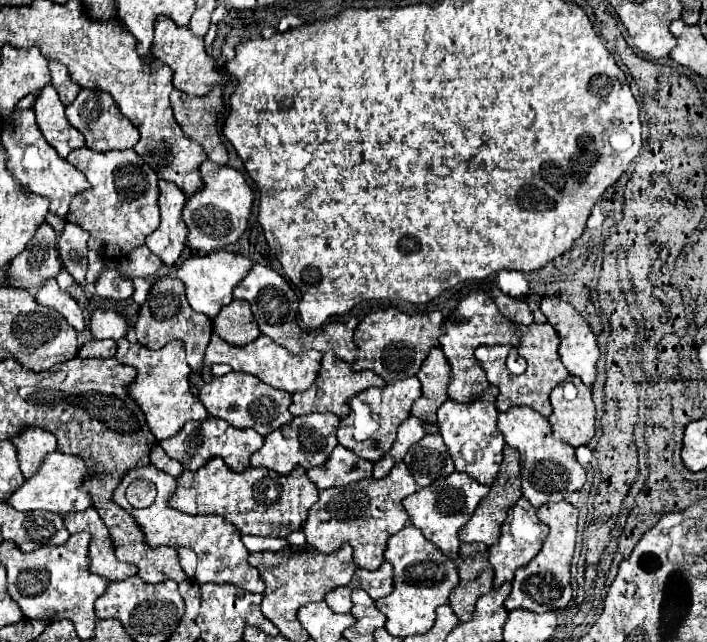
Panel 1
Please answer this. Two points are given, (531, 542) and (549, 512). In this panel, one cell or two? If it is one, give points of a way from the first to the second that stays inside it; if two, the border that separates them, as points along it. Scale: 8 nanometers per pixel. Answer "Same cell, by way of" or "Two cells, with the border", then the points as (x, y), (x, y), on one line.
Two cells, with the border (511, 582), (514, 580), (516, 571), (528, 565), (536, 557), (540, 547), (542, 547), (543, 540), (548, 535), (548, 526), (542, 523), (538, 517)

